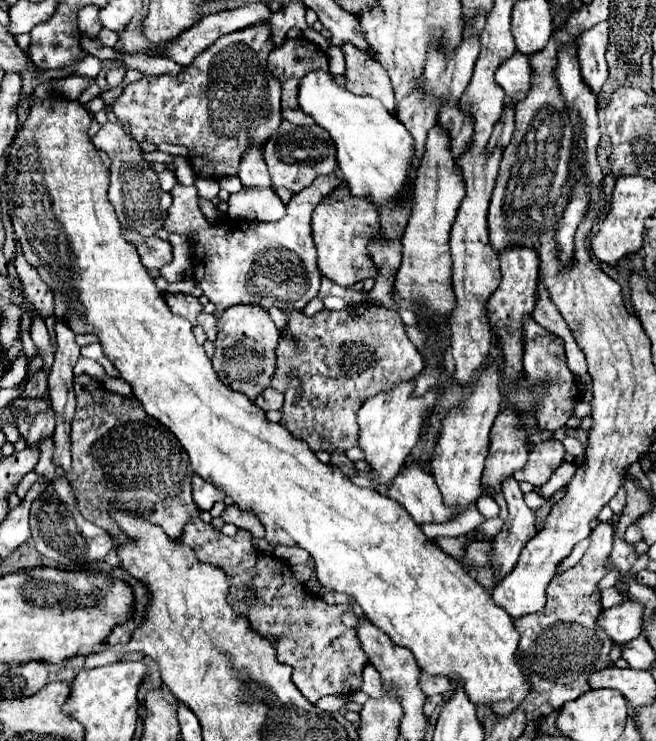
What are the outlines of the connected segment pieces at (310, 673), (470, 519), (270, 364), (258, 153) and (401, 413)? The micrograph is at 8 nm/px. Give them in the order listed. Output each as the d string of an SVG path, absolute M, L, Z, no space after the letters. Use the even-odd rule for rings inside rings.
M191 518L185 524L181 542L185 542L189 548L193 548L201 562L209 562L227 574L231 588L233 588L231 600L235 604L235 610L243 612L251 620L251 626L273 644L273 648L277 650L279 662L291 664L291 668L293 668L291 680L311 704L315 704L319 698L323 698L327 694L349 696L361 688L361 672L367 664L367 654L359 646L357 632L353 628L347 628L341 622L341 614L351 610L353 608L351 604L327 604L319 596L309 596L305 586L295 580L291 566L271 554L257 550L251 544L251 534L247 530L237 530L237 534L233 538L229 538L229 536L221 534L221 530L217 530L213 524L205 524L201 518Z
M475 504L463 512L461 516L453 518L453 520L447 520L443 524L437 524L437 522L431 522L431 524L423 524L421 530L427 538L435 538L435 536L463 536L467 532L471 532L475 526L479 526L483 522L481 514L477 512Z
M231 306L223 312L217 322L219 334L215 340L215 354L211 358L215 372L221 376L223 384L235 392L245 394L255 400L263 390L271 386L271 376L275 372L275 348L279 344L281 330L273 324L269 314L259 306Z
M251 146L247 152L243 152L243 160L239 164L239 180L243 186L271 186L267 164L263 160L263 148Z
M401 382L391 392L369 398L357 412L357 424L359 424L357 442L369 470L375 474L371 482L375 484L375 490L381 494L385 492L385 486L389 486L391 480L397 476L397 472L403 468L411 448L417 444L421 436L427 416L431 416L435 406L435 396L431 392L425 394L423 398L411 398L411 390L413 382Z

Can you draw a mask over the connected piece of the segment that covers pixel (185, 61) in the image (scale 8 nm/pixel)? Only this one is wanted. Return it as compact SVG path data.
M253 2L253 4L243 4L239 8L233 8L233 10L223 10L223 12L211 14L211 16L203 16L195 26L191 26L187 32L183 32L179 38L175 38L173 44L167 44L169 48L165 50L165 54L167 54L167 58L175 60L177 64L189 66L195 60L195 56L199 56L199 52L203 52L207 46L211 46L219 36L249 28L251 24L263 24L271 18L271 14L273 12L269 10L269 6L265 2Z

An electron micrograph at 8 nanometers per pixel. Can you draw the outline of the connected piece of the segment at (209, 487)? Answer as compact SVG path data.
M193 476L193 500L201 510L211 510L211 506L223 498L225 494L219 492L213 484L207 484L201 476Z

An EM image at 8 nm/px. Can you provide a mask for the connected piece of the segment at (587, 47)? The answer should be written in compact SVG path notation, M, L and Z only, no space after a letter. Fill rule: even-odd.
M599 22L595 28L583 32L577 38L577 60L581 76L595 94L601 92L607 80L607 62L605 62L605 50L609 40L607 34L609 34L609 24Z

